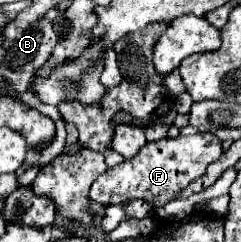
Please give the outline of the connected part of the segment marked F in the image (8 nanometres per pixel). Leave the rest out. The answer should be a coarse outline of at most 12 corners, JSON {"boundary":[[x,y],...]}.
{"boundary":[[210,132],[148,142],[92,184],[98,204],[174,200],[222,154]]}

